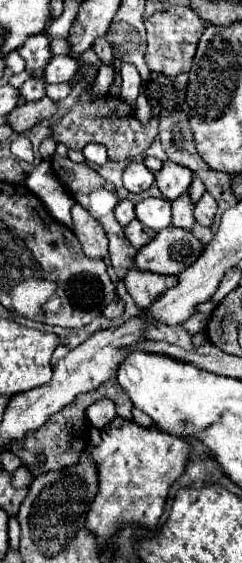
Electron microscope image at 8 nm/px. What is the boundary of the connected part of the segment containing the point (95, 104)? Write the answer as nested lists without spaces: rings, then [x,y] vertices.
[[[85,64],[85,66],[87,68],[83,72],[79,68],[77,76],[69,82],[73,86],[73,84],[81,82],[81,76],[83,76],[85,90],[77,98],[73,108],[57,124],[51,126],[51,138],[55,142],[65,144],[69,150],[83,150],[89,142],[99,142],[99,144],[107,146],[109,160],[113,160],[113,162],[123,162],[123,160],[129,160],[129,158],[135,158],[135,156],[143,154],[159,134],[159,130],[157,130],[159,112],[155,110],[155,106],[151,106],[151,120],[147,122],[147,126],[143,126],[135,116],[135,108],[129,106],[127,102],[123,102],[123,100],[119,100],[111,94],[101,94],[101,96],[95,98],[91,88],[93,88],[95,78],[97,78],[97,68],[91,66],[91,64]]]

